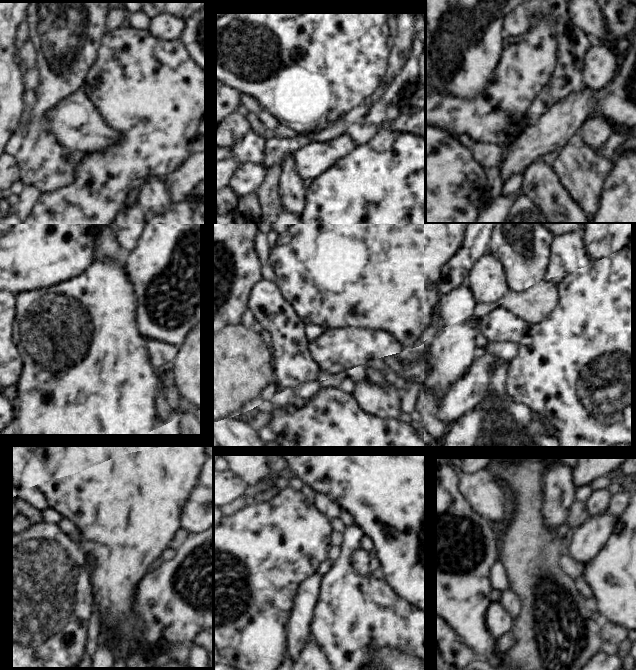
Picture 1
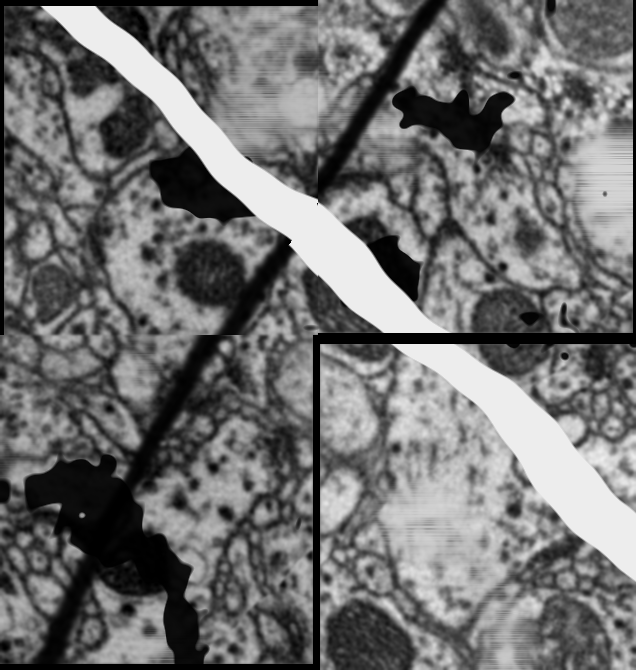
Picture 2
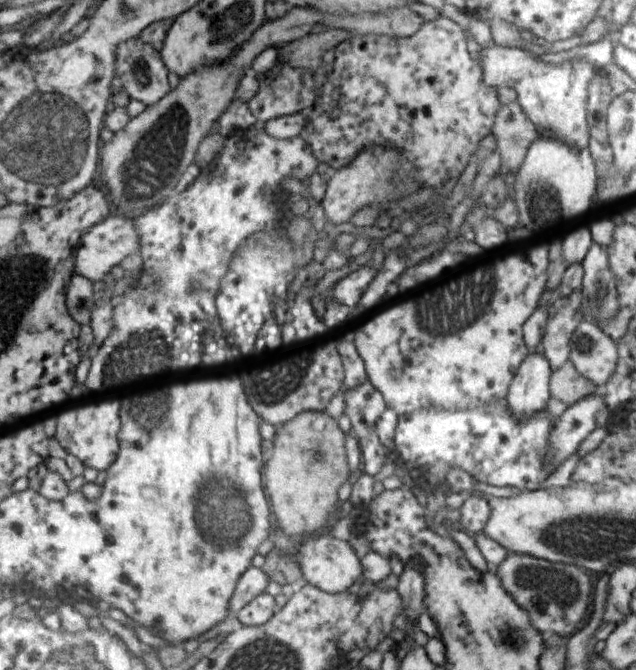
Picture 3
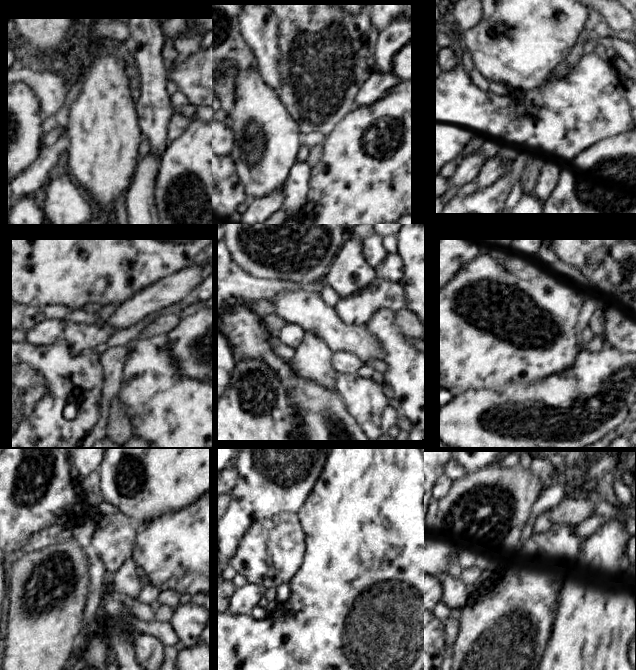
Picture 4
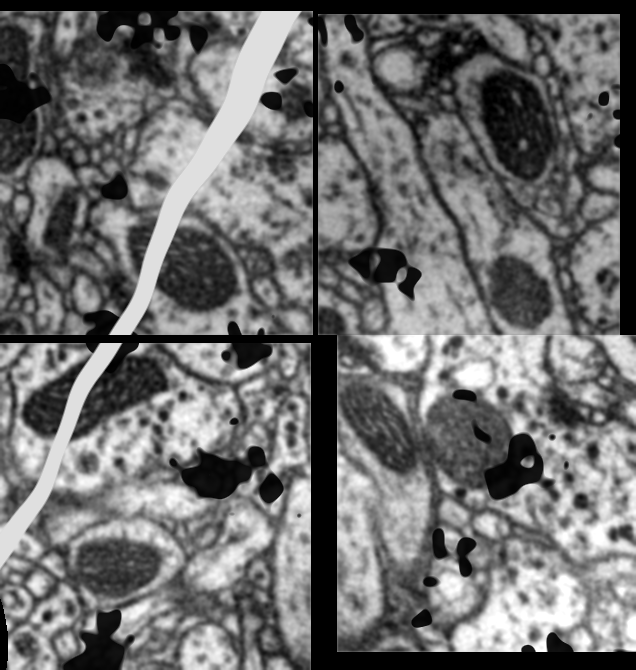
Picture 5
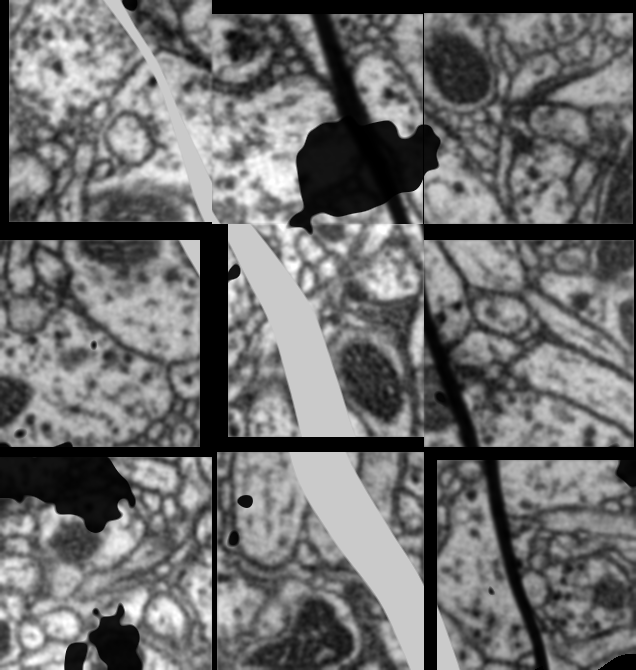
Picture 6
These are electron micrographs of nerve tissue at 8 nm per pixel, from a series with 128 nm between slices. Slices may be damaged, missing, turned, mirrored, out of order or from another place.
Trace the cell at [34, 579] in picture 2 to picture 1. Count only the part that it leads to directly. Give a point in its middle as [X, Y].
[592, 538]

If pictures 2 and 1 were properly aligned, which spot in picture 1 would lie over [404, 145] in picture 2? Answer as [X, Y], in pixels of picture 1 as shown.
[157, 170]

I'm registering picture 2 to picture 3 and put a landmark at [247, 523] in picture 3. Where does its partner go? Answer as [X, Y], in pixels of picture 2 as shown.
[399, 465]

